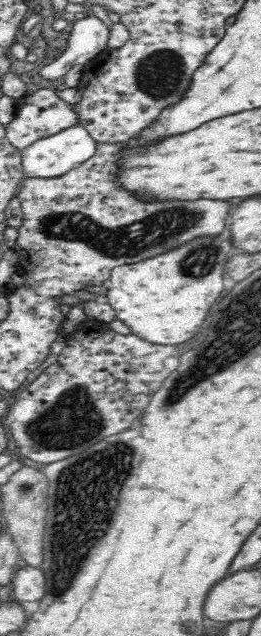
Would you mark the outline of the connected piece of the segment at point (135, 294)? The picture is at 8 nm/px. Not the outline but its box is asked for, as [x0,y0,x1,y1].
[104,236,234,345]

